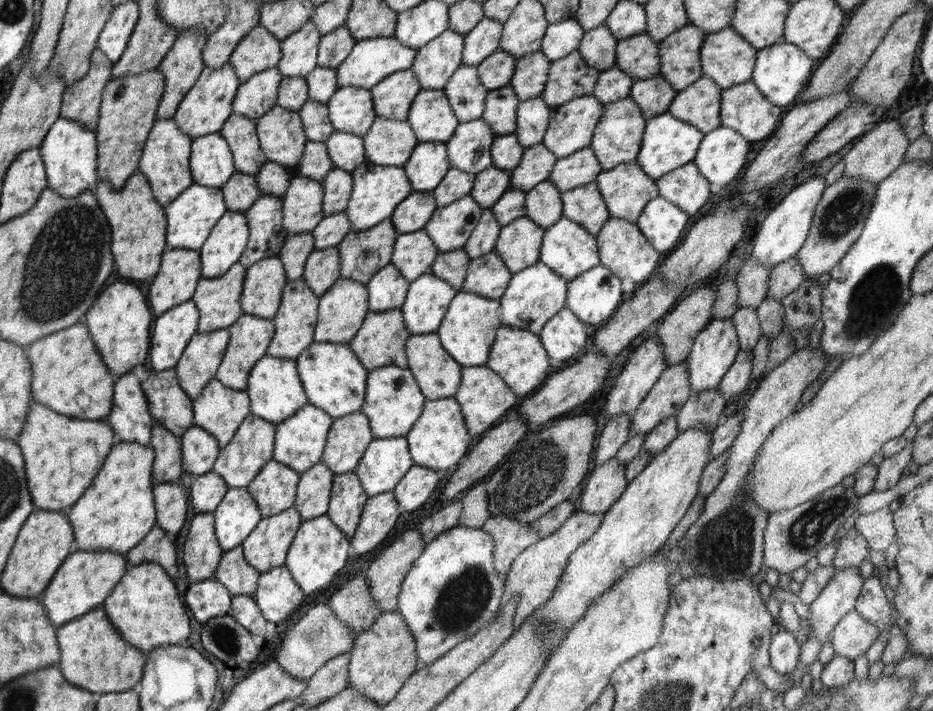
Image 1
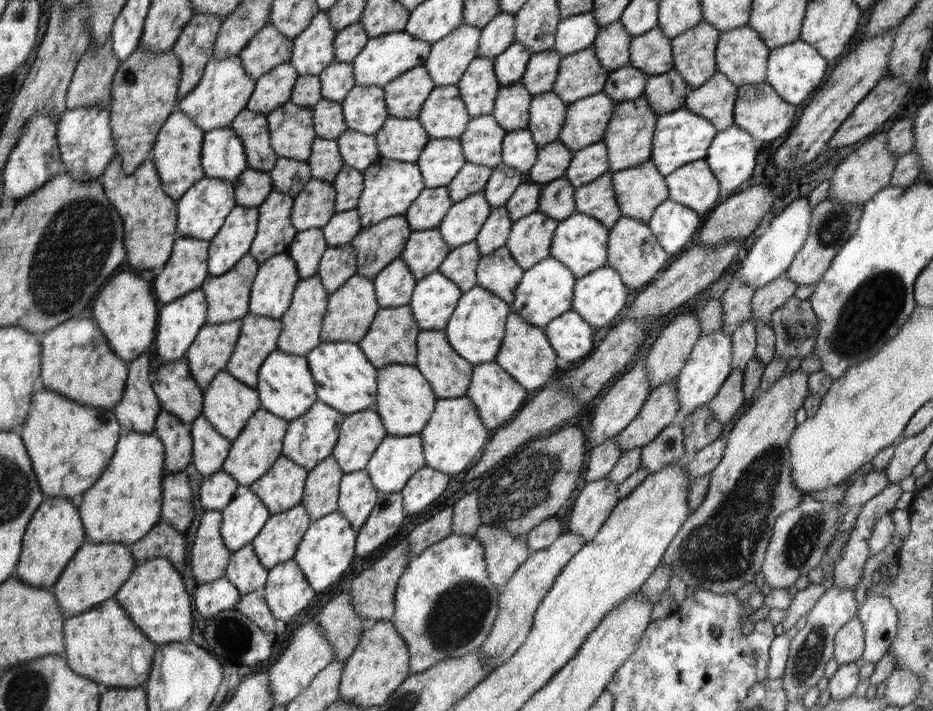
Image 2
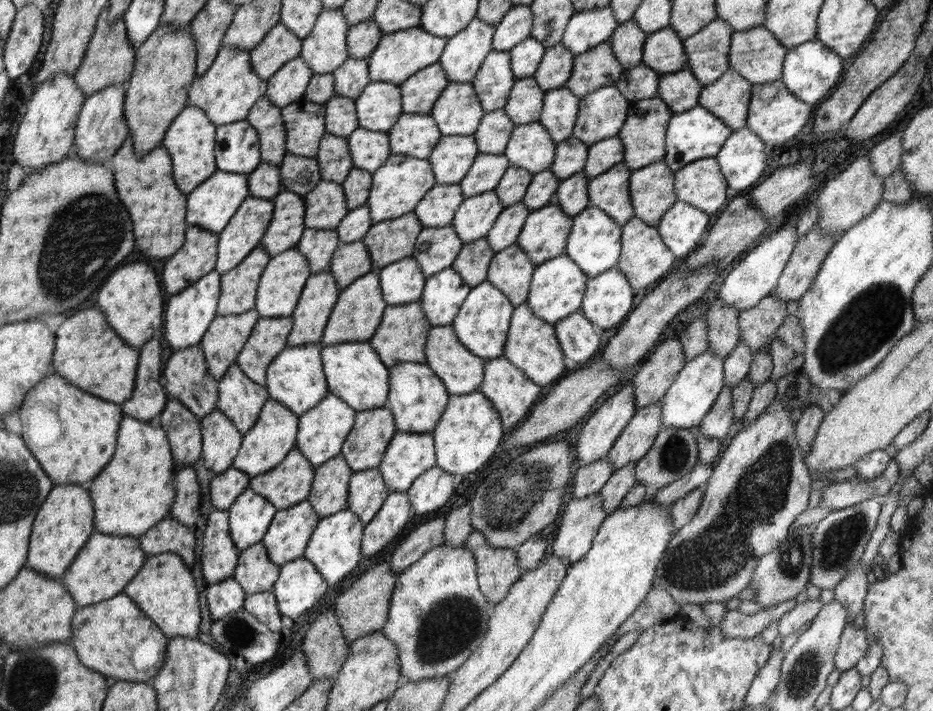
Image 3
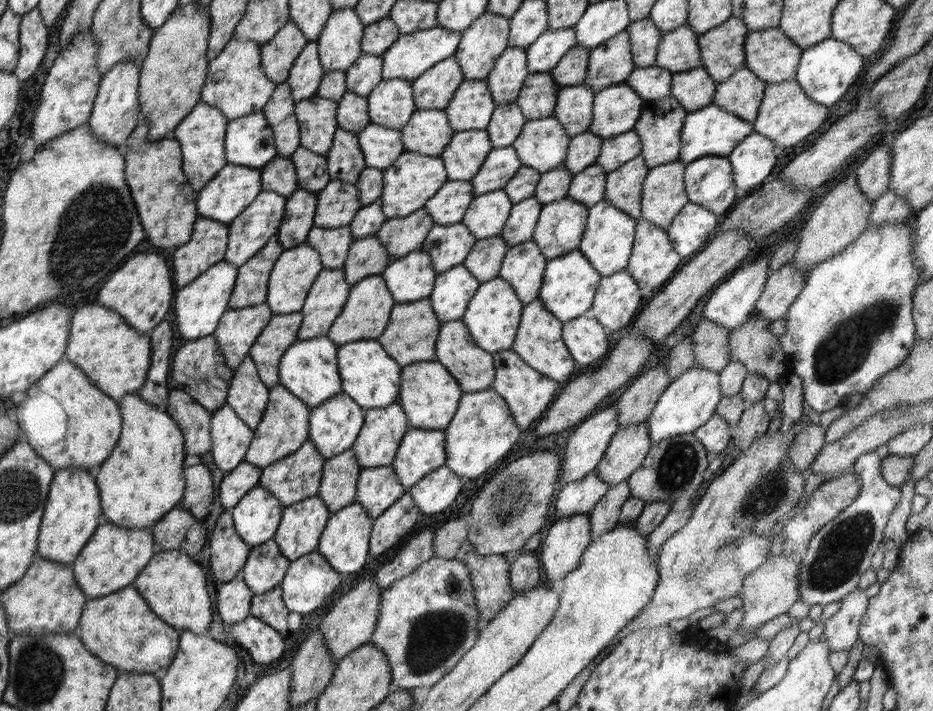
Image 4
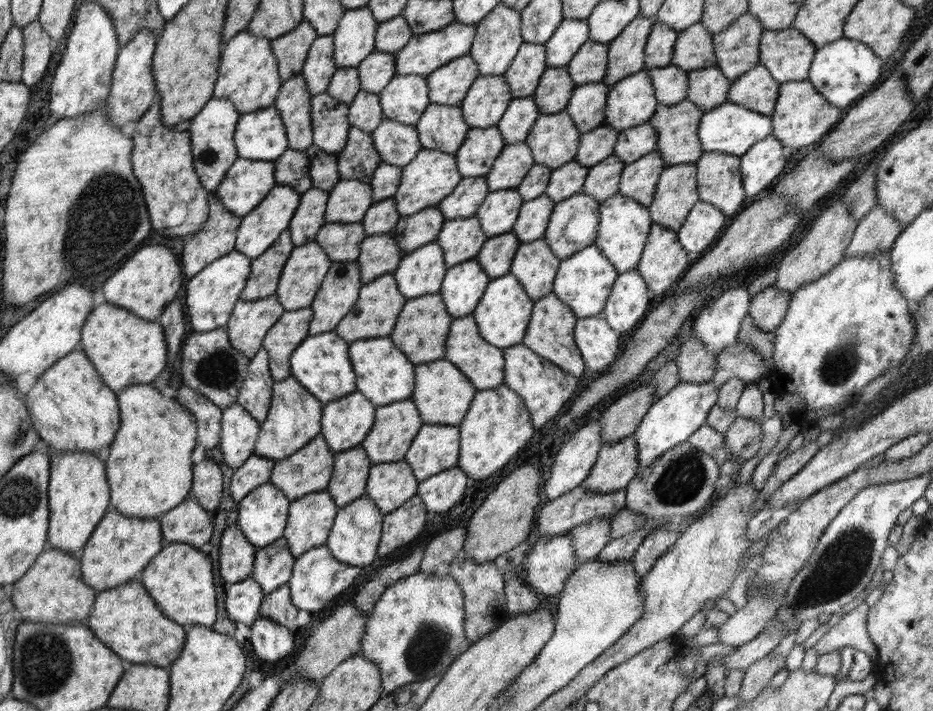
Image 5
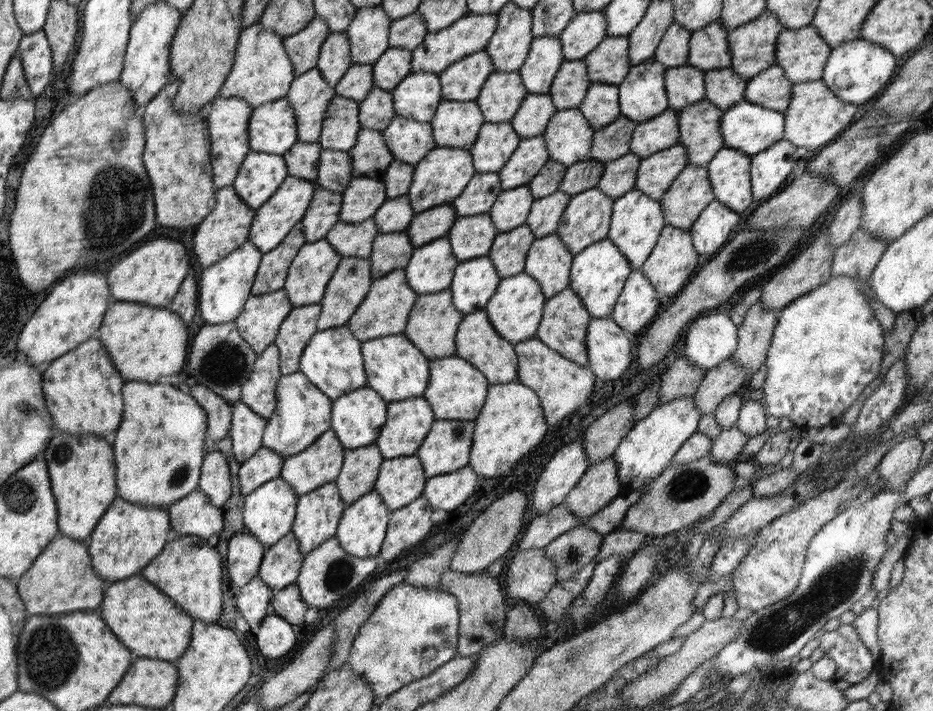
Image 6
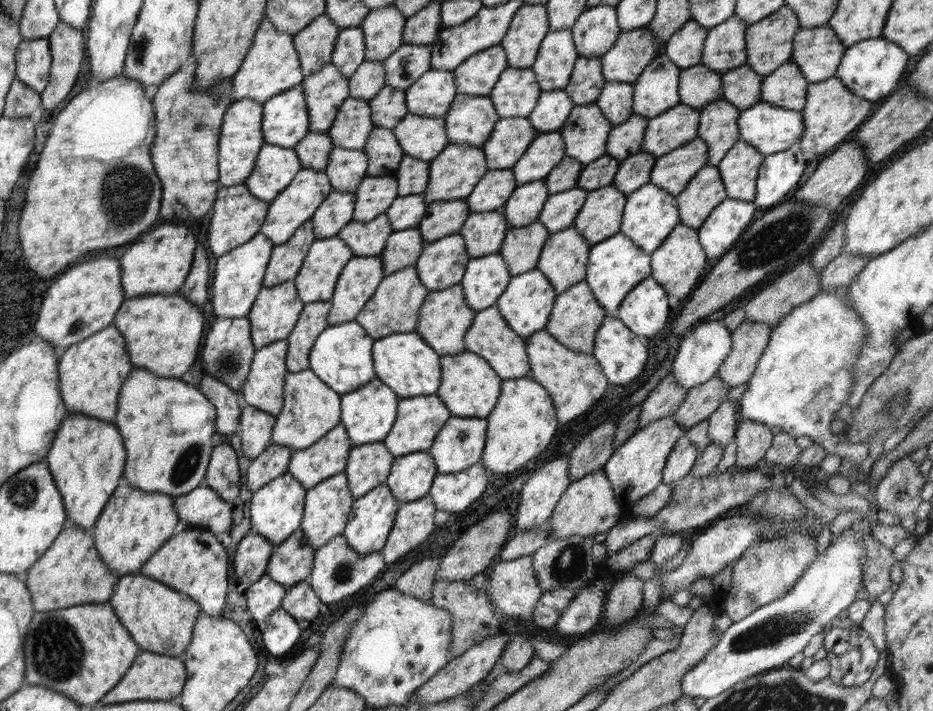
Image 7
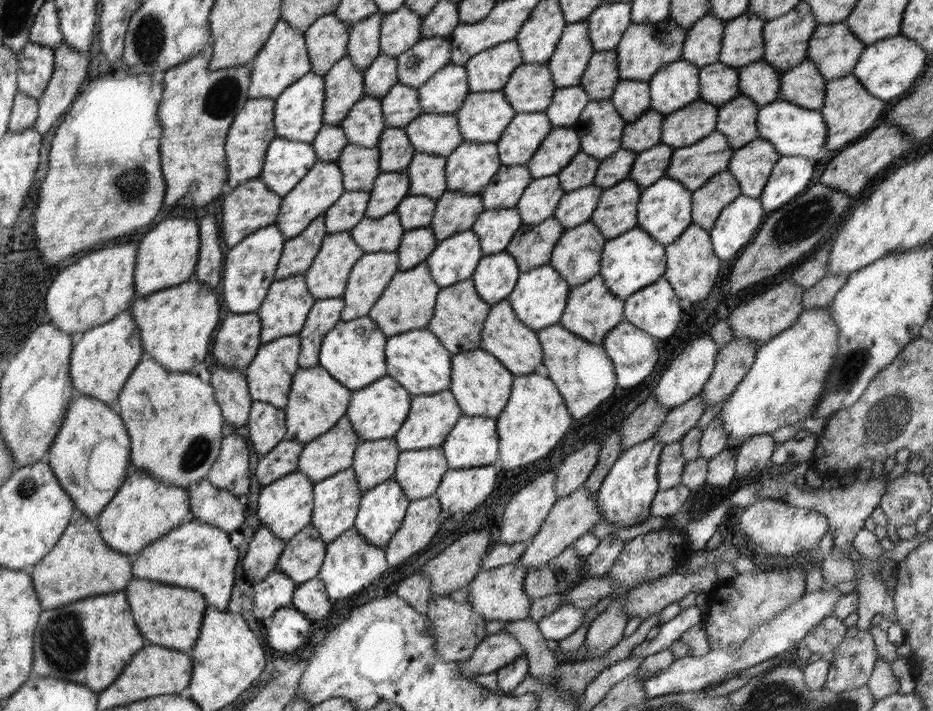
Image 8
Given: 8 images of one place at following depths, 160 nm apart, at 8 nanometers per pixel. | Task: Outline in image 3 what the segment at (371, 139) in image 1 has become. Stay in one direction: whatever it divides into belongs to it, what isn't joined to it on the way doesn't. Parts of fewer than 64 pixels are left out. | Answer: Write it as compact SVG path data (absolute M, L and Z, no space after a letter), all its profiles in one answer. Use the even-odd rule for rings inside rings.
M403 113L398 117L394 126L387 130L391 154L407 154L408 156L422 159L427 159L430 156L442 135L431 114Z

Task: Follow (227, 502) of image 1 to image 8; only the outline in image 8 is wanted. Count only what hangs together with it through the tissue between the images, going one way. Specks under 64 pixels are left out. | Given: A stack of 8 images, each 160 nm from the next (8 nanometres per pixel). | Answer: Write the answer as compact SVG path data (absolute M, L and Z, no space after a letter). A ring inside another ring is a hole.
M296 470L263 487L257 500L257 517L278 538L287 541L311 524L313 484L304 473Z

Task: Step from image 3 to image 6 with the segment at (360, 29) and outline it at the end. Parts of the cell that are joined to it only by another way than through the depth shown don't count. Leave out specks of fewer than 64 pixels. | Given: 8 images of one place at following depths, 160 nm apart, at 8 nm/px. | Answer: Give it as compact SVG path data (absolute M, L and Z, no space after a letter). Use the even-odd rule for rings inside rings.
M416 10L391 22L388 35L388 44L392 48L405 48L414 51L426 36L426 23Z

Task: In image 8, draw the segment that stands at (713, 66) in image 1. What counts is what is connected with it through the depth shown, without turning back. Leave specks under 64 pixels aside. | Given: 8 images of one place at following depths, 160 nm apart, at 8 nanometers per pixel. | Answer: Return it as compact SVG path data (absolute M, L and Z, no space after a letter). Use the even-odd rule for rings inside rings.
M844 22L819 24L808 39L807 58L829 81L852 73L865 46Z

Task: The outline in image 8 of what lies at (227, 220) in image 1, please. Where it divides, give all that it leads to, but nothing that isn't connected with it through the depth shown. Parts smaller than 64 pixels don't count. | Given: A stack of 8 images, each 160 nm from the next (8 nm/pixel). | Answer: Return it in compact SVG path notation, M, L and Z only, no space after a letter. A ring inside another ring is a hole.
M320 160L310 167L306 176L286 196L281 198L282 202L275 225L286 240L297 237L314 218L324 215L344 191L342 171L339 169L337 161L324 162Z

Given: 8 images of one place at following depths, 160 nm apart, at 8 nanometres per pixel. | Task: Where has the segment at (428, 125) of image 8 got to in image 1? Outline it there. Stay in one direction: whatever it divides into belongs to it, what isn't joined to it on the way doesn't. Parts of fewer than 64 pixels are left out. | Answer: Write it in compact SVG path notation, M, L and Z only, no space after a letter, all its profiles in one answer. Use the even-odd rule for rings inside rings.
M334 131L324 143L336 168L351 172L367 160L363 137L356 134Z

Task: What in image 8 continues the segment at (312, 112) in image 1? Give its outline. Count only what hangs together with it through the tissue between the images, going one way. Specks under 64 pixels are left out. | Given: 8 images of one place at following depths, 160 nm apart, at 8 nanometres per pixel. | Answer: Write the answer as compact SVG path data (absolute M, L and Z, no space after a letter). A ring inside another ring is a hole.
M396 83L380 98L382 115L387 127L405 128L418 115L422 114L416 88Z

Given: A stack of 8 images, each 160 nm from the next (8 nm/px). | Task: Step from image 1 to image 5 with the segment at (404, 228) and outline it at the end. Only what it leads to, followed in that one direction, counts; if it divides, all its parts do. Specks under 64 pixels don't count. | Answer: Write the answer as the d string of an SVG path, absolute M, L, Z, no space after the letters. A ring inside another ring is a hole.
M486 177L463 178L436 207L445 220L474 217L488 193Z

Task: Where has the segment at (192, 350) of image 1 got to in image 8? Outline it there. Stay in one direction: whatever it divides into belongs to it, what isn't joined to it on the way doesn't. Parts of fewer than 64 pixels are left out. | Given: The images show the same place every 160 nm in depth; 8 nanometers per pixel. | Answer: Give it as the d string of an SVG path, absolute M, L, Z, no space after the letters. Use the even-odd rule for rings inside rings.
M294 274L288 278L272 282L266 293L266 298L262 301L262 306L257 311L258 317L262 319L260 343L266 344L276 338L299 335L316 301L317 299L308 292L303 274Z

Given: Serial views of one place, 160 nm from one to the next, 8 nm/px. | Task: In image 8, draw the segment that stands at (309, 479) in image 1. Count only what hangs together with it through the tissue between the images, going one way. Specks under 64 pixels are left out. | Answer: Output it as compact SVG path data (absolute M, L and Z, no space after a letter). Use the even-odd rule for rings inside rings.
M395 437L378 441L362 440L351 464L359 491L364 494L377 484L393 478L400 454Z

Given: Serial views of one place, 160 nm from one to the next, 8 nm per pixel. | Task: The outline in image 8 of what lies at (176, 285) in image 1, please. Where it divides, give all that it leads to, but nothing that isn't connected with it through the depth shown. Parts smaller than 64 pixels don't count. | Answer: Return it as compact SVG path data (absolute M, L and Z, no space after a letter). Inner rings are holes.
M259 177L226 190L224 197L220 228L221 235L224 236L224 242L226 242L226 248L236 246L243 238L260 228L275 224L282 202L282 196L272 192Z

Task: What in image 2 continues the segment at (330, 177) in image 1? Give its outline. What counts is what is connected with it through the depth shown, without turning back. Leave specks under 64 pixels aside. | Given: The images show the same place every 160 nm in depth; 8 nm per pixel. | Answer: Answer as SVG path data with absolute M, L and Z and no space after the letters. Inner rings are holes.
M345 164L337 172L332 185L335 188L337 196L334 203L336 213L357 208L360 195L363 191L362 171Z

